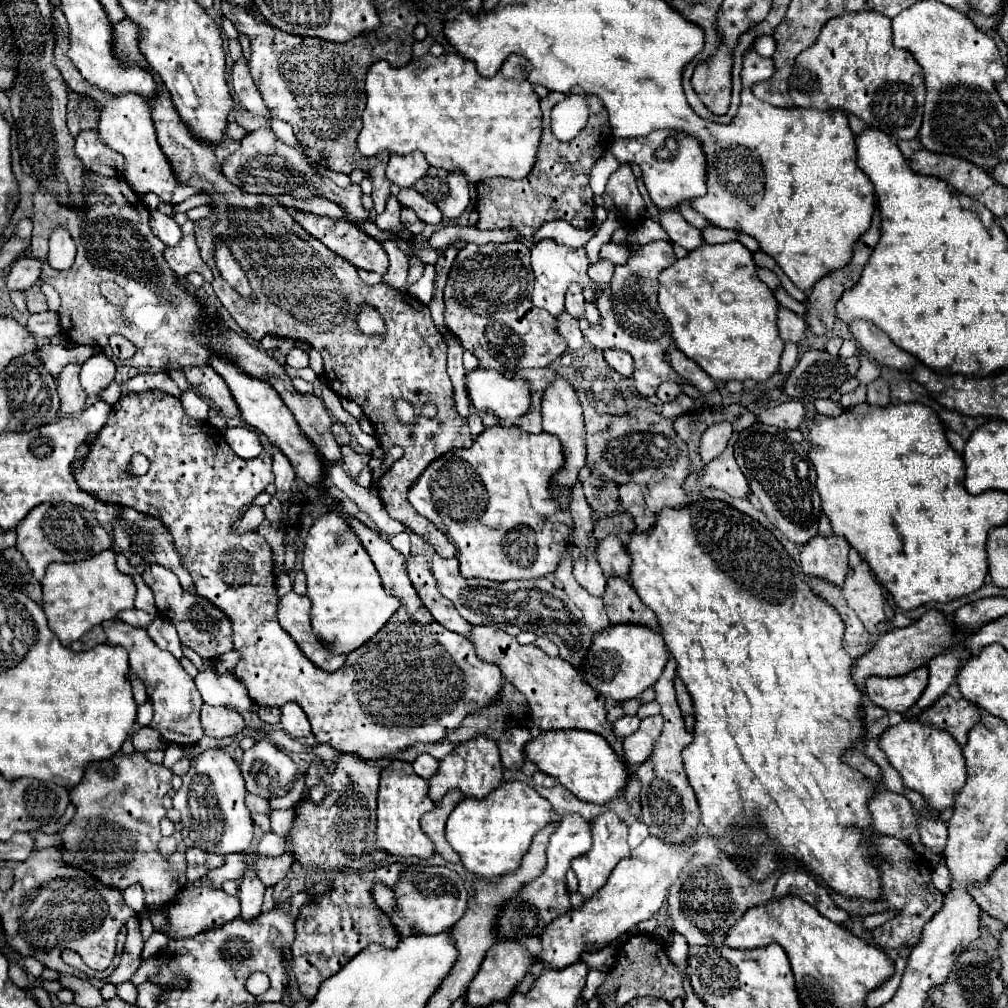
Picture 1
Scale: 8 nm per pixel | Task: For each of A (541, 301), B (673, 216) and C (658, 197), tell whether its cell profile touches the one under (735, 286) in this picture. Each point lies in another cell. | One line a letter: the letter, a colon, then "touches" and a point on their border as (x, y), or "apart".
A: apart
B: touches (696, 247)
C: apart

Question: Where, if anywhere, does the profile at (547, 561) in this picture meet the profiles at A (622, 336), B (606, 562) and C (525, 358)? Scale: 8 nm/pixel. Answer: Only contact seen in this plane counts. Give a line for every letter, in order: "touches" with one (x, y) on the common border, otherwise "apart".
A: apart
B: apart
C: apart

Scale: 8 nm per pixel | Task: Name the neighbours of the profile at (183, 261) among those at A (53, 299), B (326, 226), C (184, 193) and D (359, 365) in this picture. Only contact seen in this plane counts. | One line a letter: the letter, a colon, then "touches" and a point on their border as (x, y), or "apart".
A: apart
B: apart
C: apart
D: touches (196, 243)

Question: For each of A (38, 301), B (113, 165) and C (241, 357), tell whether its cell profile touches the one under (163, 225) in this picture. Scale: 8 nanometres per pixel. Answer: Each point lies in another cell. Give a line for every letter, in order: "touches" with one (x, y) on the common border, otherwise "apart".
A: apart
B: apart
C: touches (154, 233)

